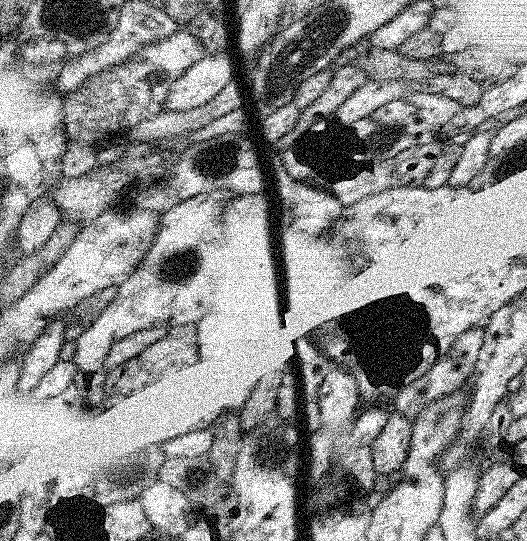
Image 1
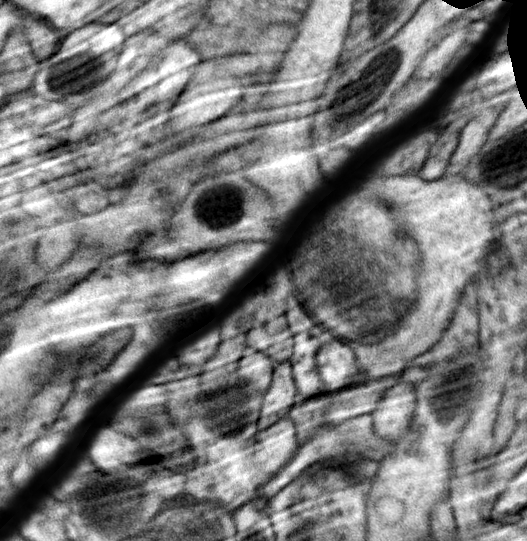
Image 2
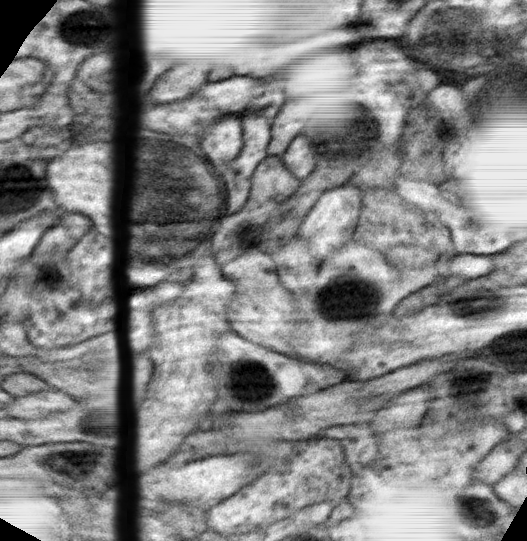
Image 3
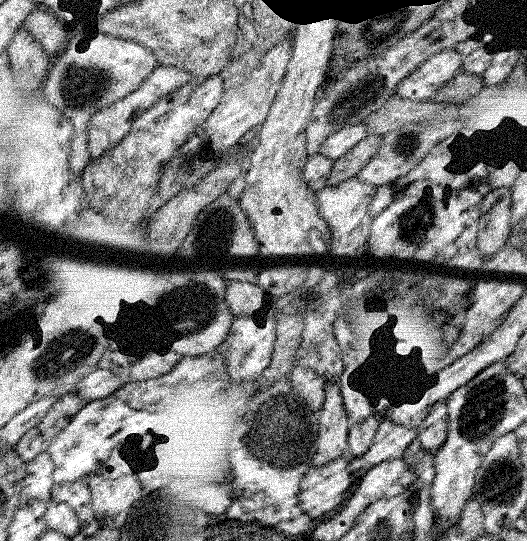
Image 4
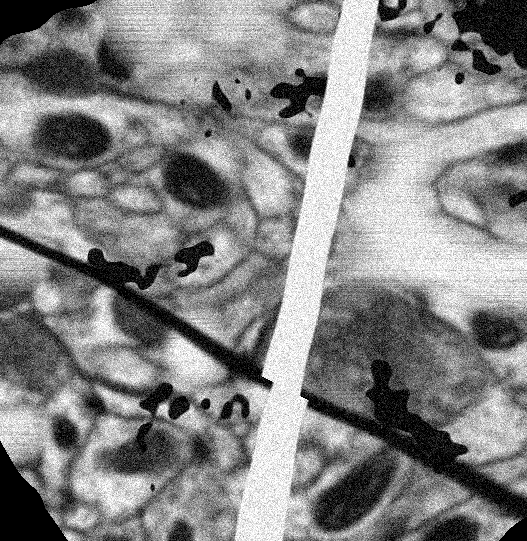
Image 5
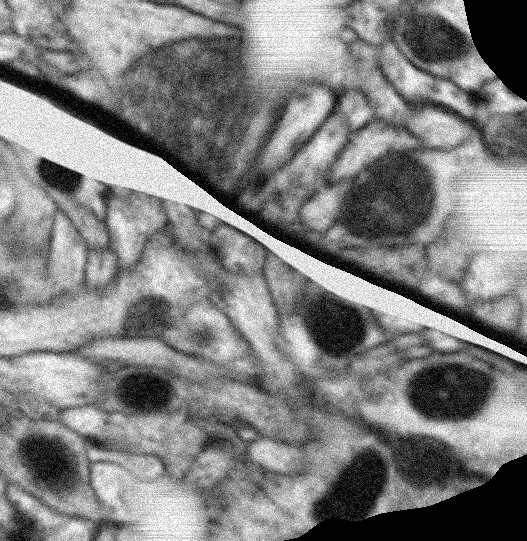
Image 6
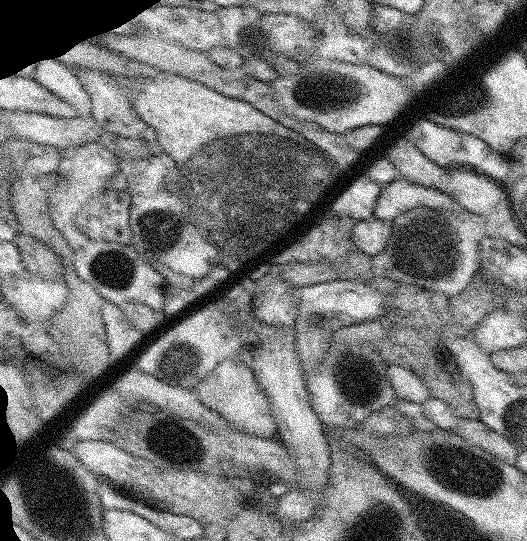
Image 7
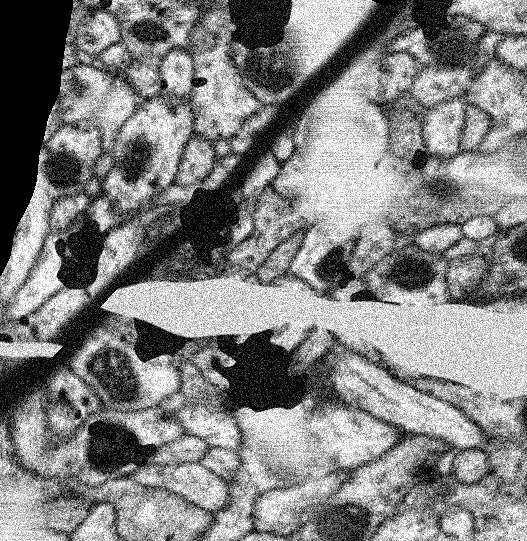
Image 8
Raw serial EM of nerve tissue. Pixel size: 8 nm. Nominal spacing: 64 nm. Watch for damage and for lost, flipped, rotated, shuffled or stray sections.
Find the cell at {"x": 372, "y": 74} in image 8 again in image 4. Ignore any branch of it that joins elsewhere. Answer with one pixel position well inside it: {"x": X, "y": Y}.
{"x": 210, "y": 498}

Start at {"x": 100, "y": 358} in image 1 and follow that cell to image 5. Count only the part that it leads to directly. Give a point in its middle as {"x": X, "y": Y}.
{"x": 195, "y": 181}

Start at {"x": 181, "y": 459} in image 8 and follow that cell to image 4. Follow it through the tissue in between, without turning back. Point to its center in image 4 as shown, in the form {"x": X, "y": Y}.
{"x": 344, "y": 169}

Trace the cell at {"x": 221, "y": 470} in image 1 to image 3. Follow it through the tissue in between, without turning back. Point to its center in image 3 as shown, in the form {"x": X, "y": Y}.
{"x": 380, "y": 175}

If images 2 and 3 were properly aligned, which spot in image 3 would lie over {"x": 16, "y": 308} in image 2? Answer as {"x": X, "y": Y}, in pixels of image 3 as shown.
{"x": 476, "y": 358}

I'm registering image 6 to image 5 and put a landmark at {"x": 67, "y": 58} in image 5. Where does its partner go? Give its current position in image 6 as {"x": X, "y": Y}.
{"x": 419, "y": 479}

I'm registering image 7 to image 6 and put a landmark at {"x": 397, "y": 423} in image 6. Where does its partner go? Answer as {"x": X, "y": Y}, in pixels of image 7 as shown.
{"x": 413, "y": 484}

